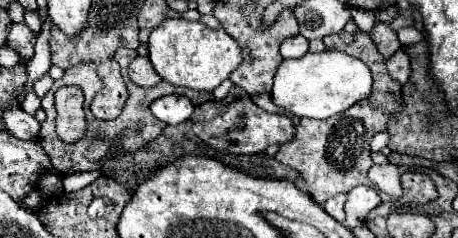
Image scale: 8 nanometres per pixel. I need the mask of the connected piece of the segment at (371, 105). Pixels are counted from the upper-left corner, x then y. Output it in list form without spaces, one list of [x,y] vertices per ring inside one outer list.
[[[343,30],[339,34],[325,36],[323,42],[327,50],[339,50],[363,60],[373,74],[373,90],[365,100],[357,102],[357,106],[351,106],[349,110],[345,110],[345,114],[335,114],[325,122],[301,118],[297,126],[297,138],[281,146],[275,156],[279,162],[287,164],[289,168],[301,174],[307,192],[311,194],[313,200],[317,200],[317,204],[323,204],[325,200],[333,198],[339,192],[349,192],[353,186],[369,184],[367,170],[373,166],[369,148],[371,138],[377,132],[387,130],[389,116],[401,108],[401,86],[389,80],[389,74],[385,70],[385,58],[379,54],[375,42],[367,34],[361,32],[349,34]]]

